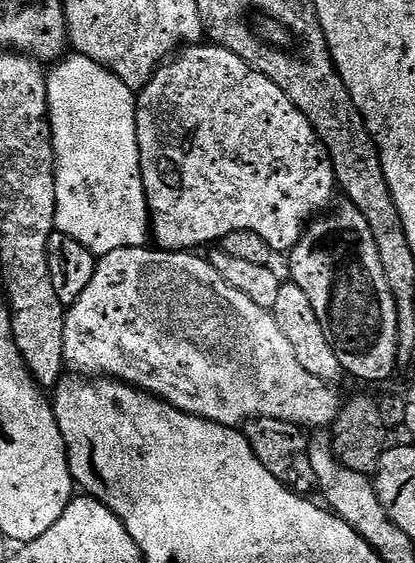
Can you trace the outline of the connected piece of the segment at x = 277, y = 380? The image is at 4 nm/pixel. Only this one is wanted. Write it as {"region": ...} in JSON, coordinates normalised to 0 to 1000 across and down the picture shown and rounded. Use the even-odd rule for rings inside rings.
{"region":[[[371,437],[294,439],[272,442],[272,449],[246,455],[231,465],[224,499],[205,510],[205,520],[159,547],[161,568],[157,570],[157,647],[171,652],[190,670],[265,670],[284,673],[289,680],[313,680],[340,694],[354,694],[361,702],[378,702],[402,716],[412,716],[427,726],[436,726],[458,737],[472,737],[487,744],[501,744],[516,751],[530,751],[545,758],[583,760],[605,744],[629,741],[658,741],[677,748],[718,751],[733,762],[788,762],[805,753],[817,739],[822,707],[807,696],[810,689],[795,680],[773,677],[773,670],[754,670],[725,641],[716,641],[716,627],[706,627],[706,613],[696,613],[696,599],[677,591],[677,577],[667,577],[660,558],[653,552],[629,549],[629,542],[610,542],[590,520],[561,513],[552,499],[508,467],[506,458],[489,460],[480,449],[446,446],[388,446]]]}

